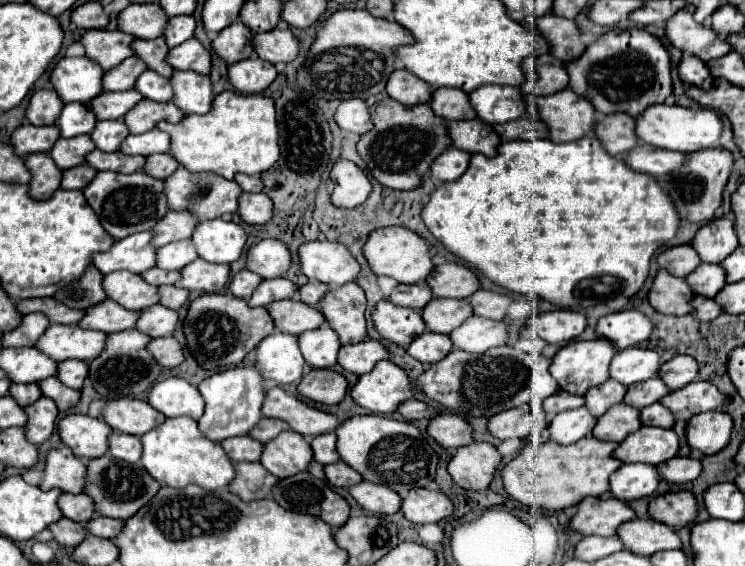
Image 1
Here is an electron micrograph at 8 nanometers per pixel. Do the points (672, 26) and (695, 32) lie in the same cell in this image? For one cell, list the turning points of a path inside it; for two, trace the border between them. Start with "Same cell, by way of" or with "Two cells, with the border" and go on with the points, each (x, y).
Same cell, by way of (677, 30)

